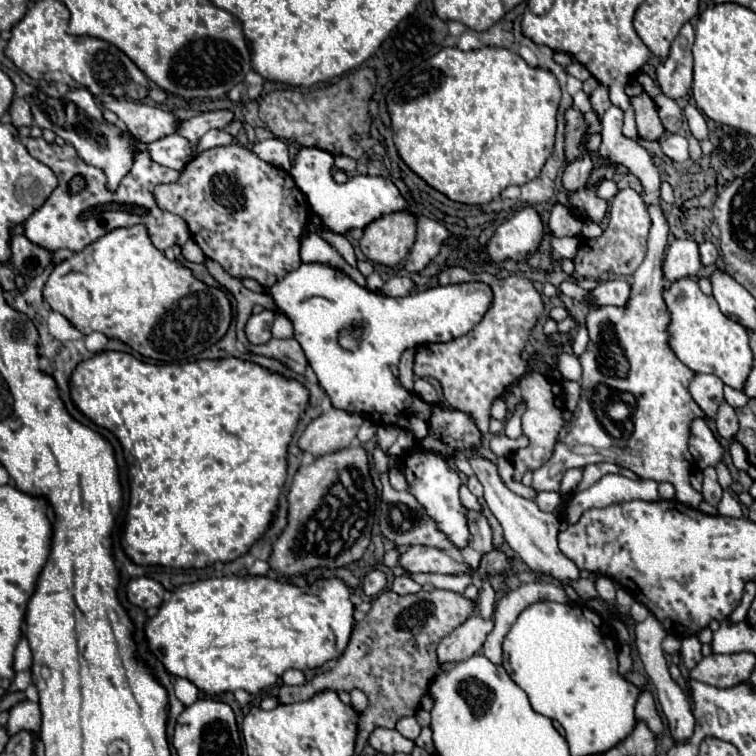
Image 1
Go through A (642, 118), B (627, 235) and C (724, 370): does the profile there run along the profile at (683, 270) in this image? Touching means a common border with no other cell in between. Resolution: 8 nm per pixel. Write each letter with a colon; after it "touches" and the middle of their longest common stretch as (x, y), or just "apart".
A: apart
B: apart
C: touches (683, 277)

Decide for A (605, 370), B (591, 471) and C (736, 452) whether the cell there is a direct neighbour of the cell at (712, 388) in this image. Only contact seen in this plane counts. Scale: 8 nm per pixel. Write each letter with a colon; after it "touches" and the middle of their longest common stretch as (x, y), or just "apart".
A: touches (694, 399)
B: apart
C: apart

